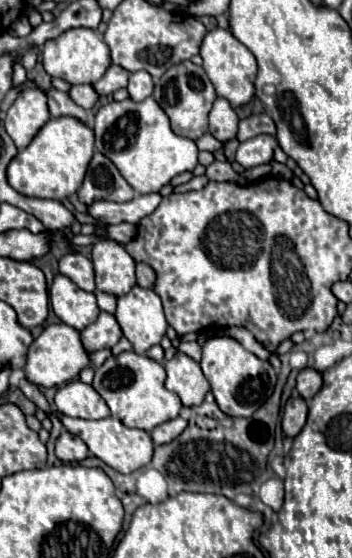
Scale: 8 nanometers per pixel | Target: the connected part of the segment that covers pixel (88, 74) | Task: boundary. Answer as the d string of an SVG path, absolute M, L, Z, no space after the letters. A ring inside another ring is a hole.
M70 29L64 31L58 39L50 39L50 43L46 43L42 47L42 55L44 55L44 69L50 77L60 77L66 83L74 85L74 83L96 83L106 69L110 67L110 49L106 47L102 35L94 29Z

